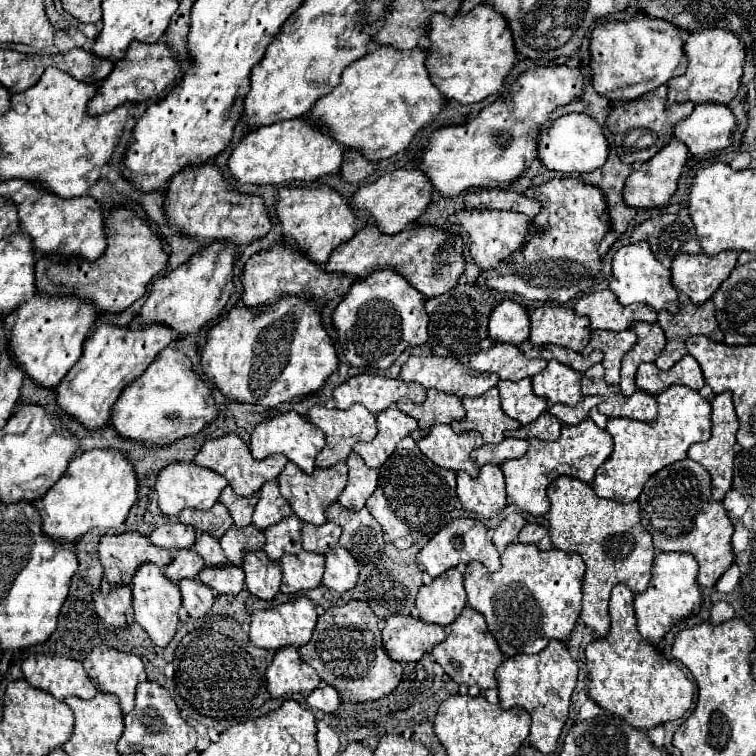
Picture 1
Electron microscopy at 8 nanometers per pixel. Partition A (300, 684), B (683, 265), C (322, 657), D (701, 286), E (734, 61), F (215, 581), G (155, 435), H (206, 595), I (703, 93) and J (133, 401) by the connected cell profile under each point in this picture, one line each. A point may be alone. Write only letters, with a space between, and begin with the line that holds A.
A
B D
C
E I
F
G J
H

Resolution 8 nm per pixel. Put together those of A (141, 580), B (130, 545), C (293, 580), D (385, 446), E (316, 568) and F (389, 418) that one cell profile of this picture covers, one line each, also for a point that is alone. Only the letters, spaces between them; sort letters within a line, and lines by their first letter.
A
B
C E
D F

